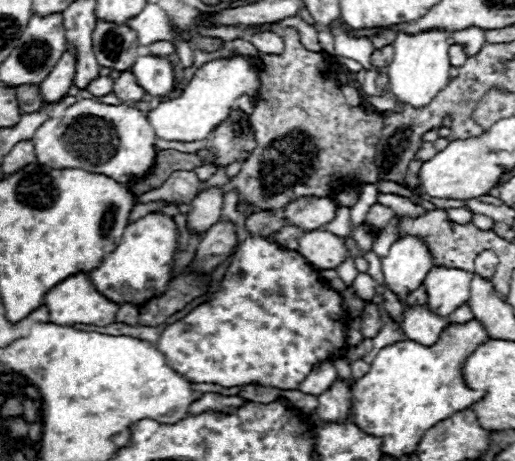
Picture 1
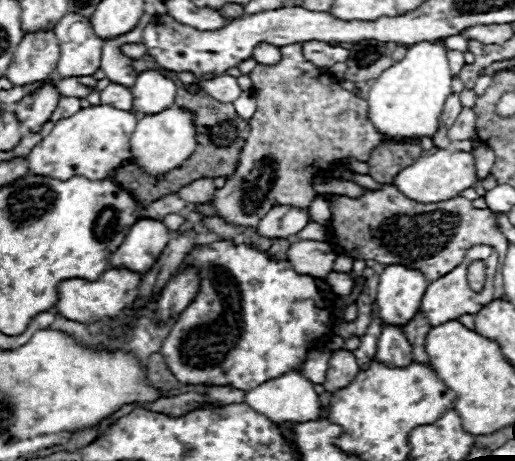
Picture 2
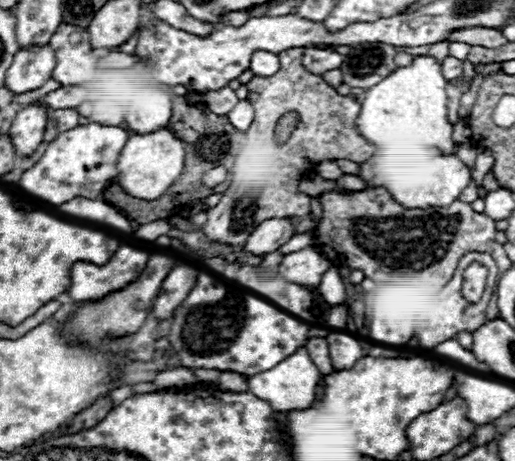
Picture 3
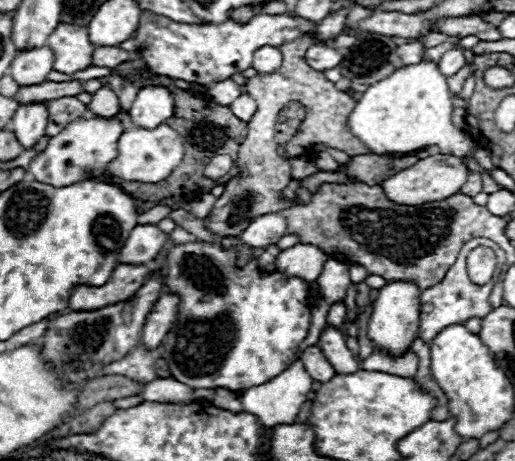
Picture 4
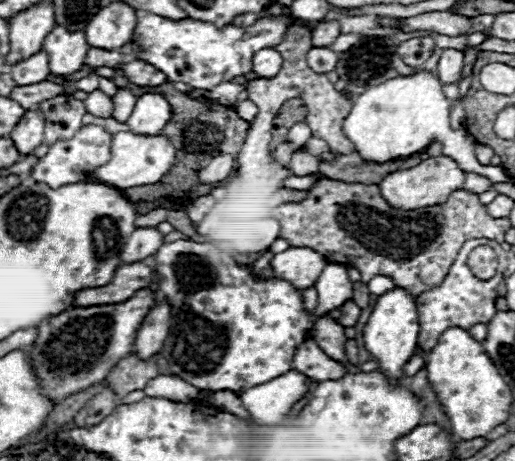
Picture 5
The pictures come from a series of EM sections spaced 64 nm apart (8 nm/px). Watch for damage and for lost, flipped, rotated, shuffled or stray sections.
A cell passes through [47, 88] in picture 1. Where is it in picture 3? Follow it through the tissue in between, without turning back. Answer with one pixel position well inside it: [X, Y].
[29, 126]

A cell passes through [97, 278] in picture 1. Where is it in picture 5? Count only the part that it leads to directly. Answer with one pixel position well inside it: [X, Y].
[144, 243]

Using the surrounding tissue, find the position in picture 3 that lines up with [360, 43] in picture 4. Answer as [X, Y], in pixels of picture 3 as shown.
[358, 48]

